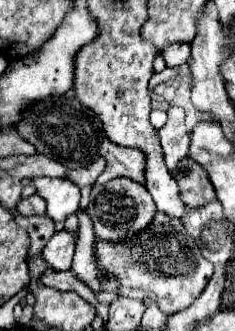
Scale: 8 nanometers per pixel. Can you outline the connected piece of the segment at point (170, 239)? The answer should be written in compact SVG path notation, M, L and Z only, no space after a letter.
M163 213L155 215L151 231L147 231L147 235L139 235L139 239L131 243L131 247L123 247L123 243L97 241L95 255L97 263L109 271L107 277L115 275L121 279L121 295L127 295L131 299L155 301L165 313L187 309L193 299L203 293L205 283L213 275L213 263L203 259L199 247L185 233L183 223Z

